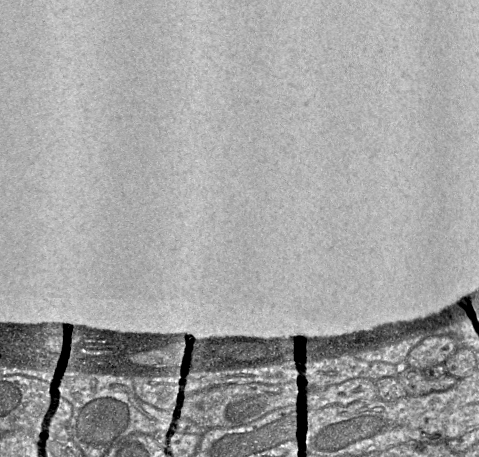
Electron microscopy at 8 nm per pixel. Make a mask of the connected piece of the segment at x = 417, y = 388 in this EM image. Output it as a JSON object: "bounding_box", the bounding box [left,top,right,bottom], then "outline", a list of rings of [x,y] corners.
{"bounding_box":[396,366,457,396],"outline":[[[402,366],[396,375],[407,396],[421,396],[433,391],[445,391],[457,383],[457,378],[444,375],[438,379],[428,379],[421,370]]]}

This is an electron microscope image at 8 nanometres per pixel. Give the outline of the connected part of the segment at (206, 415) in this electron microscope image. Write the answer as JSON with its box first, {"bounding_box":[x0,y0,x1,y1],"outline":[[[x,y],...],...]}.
{"bounding_box":[185,382,312,430],"outline":[[[286,382],[277,385],[260,383],[231,384],[227,386],[214,387],[206,392],[187,392],[185,394],[196,394],[195,416],[196,424],[202,424],[206,430],[215,427],[235,427],[250,424],[266,414],[289,405],[295,405],[301,396],[312,391],[310,384],[305,382]]]}

